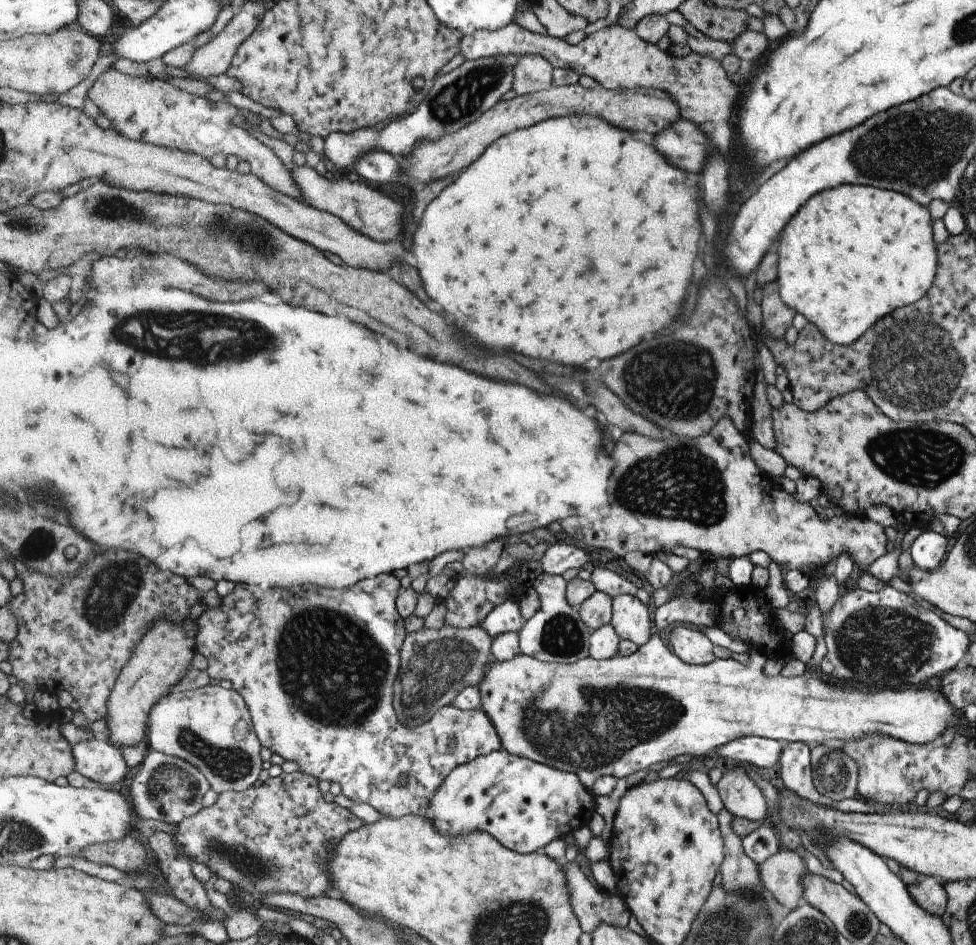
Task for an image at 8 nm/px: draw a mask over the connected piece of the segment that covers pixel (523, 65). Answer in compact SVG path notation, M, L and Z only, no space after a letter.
M525 54L517 62L513 90L517 96L529 96L553 88L553 64L539 54Z

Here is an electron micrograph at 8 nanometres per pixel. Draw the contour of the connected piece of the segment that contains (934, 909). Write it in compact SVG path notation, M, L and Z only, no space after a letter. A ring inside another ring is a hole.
M917 876L917 884L907 884L907 892L911 900L931 916L943 916L947 908L947 894L939 880Z

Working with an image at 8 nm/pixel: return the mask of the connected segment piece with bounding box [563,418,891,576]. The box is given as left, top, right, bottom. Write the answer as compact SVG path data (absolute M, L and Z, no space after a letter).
M721 418L699 438L667 434L667 438L655 440L631 432L621 434L611 460L613 480L609 480L609 496L613 496L613 500L601 508L603 512L597 510L591 516L571 516L569 520L563 520L563 530L571 532L573 540L593 548L593 552L617 558L625 558L627 552L655 556L657 552L671 552L675 546L707 552L713 558L743 558L751 552L765 552L771 562L781 566L781 570L797 570L809 576L827 562L837 560L841 552L853 560L855 574L863 574L879 556L891 550L885 528L877 522L871 522L861 514L847 516L845 512L835 512L835 518L831 520L819 520L817 508L807 502L797 502L791 494L783 492L781 486L757 470L745 434L739 434L729 418Z

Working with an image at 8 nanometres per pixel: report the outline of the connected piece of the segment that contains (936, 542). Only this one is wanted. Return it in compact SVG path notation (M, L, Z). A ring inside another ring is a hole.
M935 532L919 534L909 546L911 562L923 570L933 570L941 564L947 550L947 538Z

